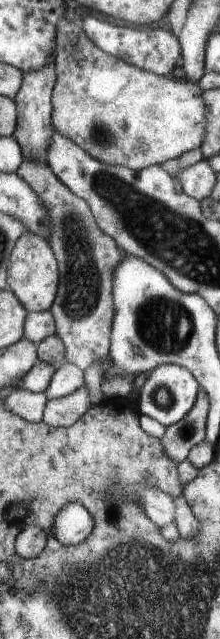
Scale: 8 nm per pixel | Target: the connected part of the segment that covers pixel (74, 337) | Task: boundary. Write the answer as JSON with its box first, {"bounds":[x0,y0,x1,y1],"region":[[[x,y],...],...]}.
{"bounds":[17,155,124,373],"region":[[[26,155],[24,164],[17,173],[34,187],[37,195],[43,199],[49,209],[52,226],[48,241],[56,255],[59,268],[57,295],[50,311],[56,319],[57,335],[65,343],[66,362],[75,364],[82,373],[94,360],[104,359],[112,347],[113,320],[116,316],[116,305],[113,301],[113,273],[117,265],[124,260],[124,252],[114,239],[97,225],[96,217],[88,203],[77,197],[64,182],[60,181],[46,162],[28,158]]]}

